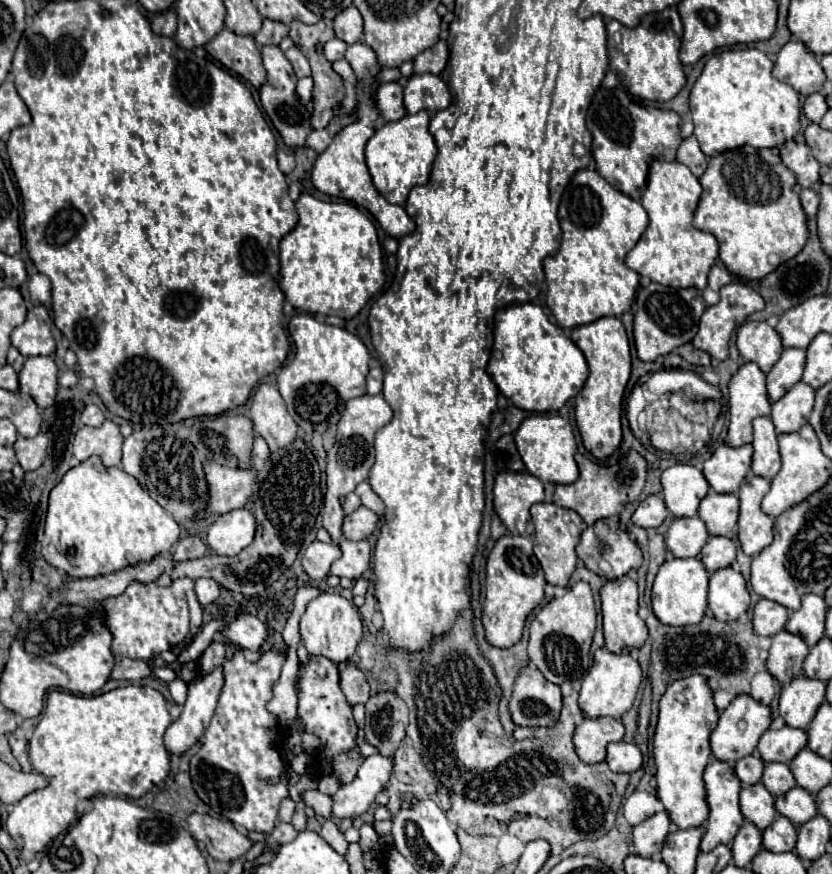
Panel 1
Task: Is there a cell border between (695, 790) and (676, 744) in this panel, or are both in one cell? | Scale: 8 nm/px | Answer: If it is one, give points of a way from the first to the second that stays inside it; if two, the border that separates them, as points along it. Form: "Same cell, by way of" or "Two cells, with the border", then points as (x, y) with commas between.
Same cell, by way of (683, 767)

